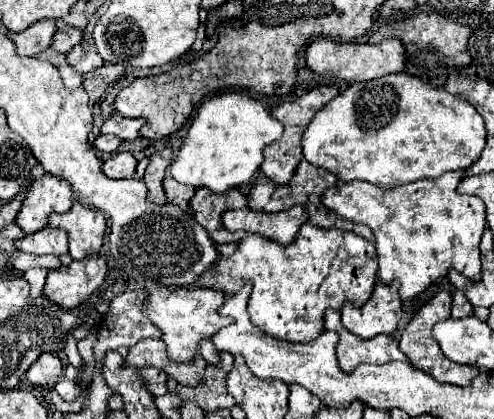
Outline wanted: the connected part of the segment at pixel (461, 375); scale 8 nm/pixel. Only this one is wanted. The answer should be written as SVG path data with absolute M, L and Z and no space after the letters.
M438 291L426 305L422 305L420 311L410 319L410 323L402 331L400 349L410 359L410 363L414 367L418 367L424 373L432 375L436 381L440 381L440 383L452 383L452 385L462 385L464 387L464 385L468 385L478 375L478 369L472 367L472 365L456 365L454 361L450 361L448 357L444 357L444 353L440 351L440 345L432 337L432 327L436 323L440 323L442 319L450 317L450 305L452 305L452 295L448 291Z

